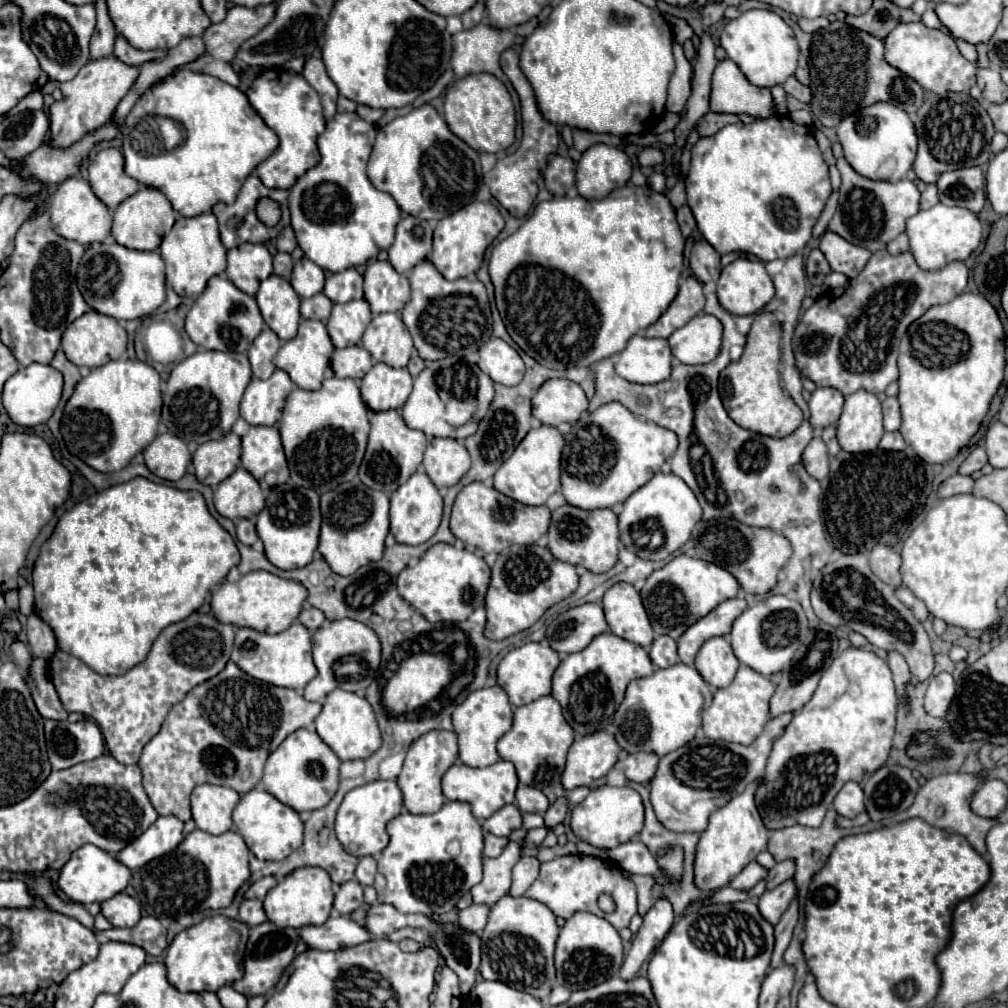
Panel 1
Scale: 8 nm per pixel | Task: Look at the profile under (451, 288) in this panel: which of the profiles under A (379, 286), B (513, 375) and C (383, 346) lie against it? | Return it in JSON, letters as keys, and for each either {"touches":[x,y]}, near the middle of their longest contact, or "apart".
{"A":{"touches":[410,294]},"B":{"touches":[483,345]},"C":{"touches":[408,331]}}

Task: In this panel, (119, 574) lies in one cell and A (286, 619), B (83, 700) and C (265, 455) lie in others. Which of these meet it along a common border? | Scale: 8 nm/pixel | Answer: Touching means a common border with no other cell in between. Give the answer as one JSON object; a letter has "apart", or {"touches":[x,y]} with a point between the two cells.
{"A":{"touches":[217,584]},"B":{"touches":[131,667]},"C":"apart"}

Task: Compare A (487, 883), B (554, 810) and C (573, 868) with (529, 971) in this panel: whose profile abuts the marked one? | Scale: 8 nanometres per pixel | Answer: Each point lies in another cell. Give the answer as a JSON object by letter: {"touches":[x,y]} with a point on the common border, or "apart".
{"A":{"touches":[499,899]},"B":"apart","C":{"touches":[545,904]}}

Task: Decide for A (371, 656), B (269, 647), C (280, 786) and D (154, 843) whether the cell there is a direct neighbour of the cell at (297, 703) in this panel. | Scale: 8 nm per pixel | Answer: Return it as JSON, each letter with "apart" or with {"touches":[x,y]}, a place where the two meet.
{"A":{"touches":[309,699]},"B":{"touches":[263,681]},"C":{"touches":[277,747]},"D":{"touches":[173,815]}}

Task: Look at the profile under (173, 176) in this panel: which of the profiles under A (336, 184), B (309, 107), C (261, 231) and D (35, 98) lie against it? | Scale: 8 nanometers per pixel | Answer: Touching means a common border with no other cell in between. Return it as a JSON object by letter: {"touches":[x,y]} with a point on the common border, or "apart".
{"A":"apart","B":{"touches":[266,125]},"C":{"touches":[236,196]},"D":"apart"}

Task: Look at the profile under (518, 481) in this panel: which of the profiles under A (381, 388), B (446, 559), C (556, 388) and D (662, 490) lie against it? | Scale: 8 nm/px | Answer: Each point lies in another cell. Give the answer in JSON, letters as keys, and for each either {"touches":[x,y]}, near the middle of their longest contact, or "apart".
{"A":"apart","B":"apart","C":{"touches":[550,425]},"D":"apart"}

